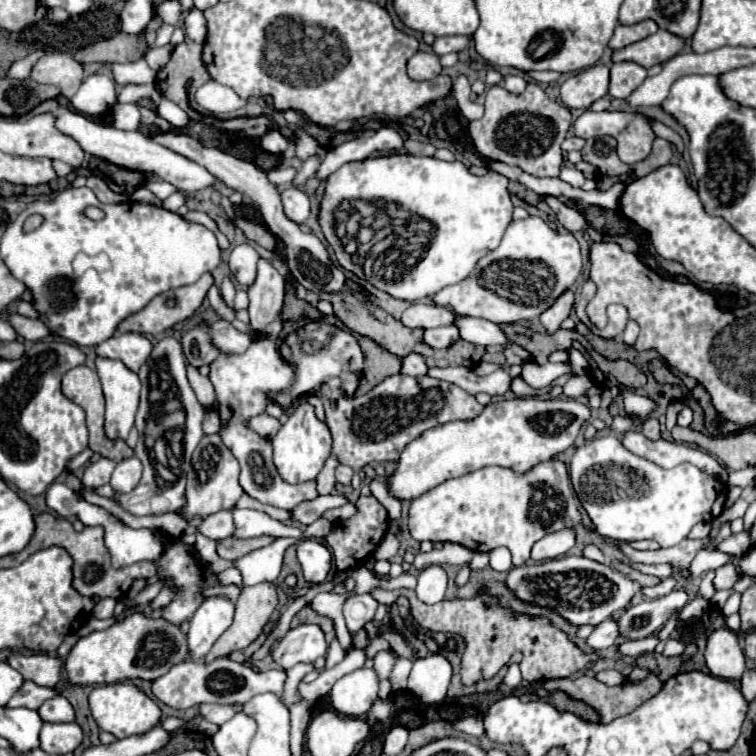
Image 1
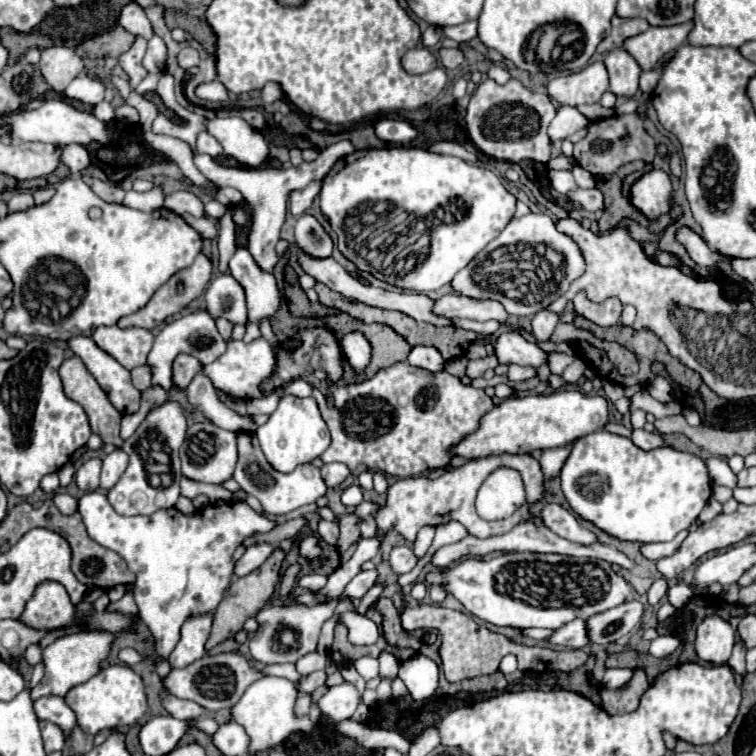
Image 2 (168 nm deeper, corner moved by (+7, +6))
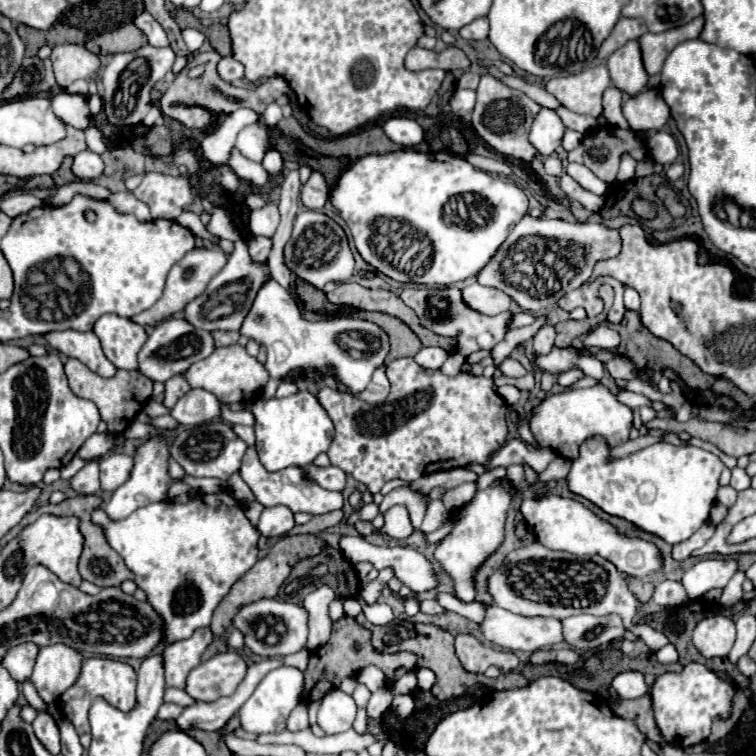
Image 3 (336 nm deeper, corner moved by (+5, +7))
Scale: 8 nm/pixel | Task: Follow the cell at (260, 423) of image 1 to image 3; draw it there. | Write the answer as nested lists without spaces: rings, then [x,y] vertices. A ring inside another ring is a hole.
[[[192,389],[176,403],[170,415],[178,423],[194,427],[200,423],[208,423],[210,419],[216,419],[220,415],[220,401],[210,391]]]

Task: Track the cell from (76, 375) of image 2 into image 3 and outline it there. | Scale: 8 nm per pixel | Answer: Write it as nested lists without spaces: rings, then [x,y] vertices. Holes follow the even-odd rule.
[[[68,359],[66,365],[66,375],[70,381],[70,389],[74,395],[82,397],[82,399],[90,399],[96,403],[96,407],[100,409],[100,417],[102,421],[108,425],[108,433],[110,435],[122,435],[124,429],[136,419],[136,415],[144,409],[144,403],[140,403],[134,397],[148,397],[152,395],[152,381],[144,375],[140,375],[140,371],[124,371],[118,369],[118,373],[114,377],[100,377],[96,373],[92,373],[84,363],[80,363],[78,359]]]

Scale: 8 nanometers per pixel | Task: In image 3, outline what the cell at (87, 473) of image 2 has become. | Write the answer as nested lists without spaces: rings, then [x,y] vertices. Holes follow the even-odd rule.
[[[88,463],[82,467],[72,479],[70,485],[80,495],[94,495],[100,491],[100,479],[98,479],[98,463]]]

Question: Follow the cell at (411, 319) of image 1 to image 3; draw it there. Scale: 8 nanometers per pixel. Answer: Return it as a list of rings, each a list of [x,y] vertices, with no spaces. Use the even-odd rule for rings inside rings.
[[[472,283],[462,289],[462,297],[472,309],[484,315],[498,315],[502,311],[508,311],[508,307],[512,305],[512,299],[504,295],[504,291],[496,287],[484,287],[480,283]]]

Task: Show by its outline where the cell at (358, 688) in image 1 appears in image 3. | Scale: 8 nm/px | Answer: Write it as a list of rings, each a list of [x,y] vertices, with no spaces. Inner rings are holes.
[[[334,689],[320,701],[318,725],[326,735],[348,731],[354,719],[356,719],[356,703],[348,693]]]

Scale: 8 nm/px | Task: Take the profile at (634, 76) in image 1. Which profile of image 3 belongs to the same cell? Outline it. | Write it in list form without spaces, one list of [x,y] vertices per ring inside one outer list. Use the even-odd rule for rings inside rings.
[[[630,41],[618,51],[614,51],[608,57],[606,65],[610,71],[612,83],[628,95],[638,95],[648,83],[648,73],[642,65],[642,51],[638,41]]]

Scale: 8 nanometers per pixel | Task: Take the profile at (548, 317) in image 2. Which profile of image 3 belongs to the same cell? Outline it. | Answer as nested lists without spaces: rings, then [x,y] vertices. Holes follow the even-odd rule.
[[[544,325],[536,335],[534,335],[534,353],[536,355],[546,355],[554,347],[554,327]]]

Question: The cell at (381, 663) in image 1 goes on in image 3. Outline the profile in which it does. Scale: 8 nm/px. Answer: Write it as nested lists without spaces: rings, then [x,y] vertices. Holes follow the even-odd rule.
[[[370,665],[370,667],[366,667],[366,669],[362,669],[358,673],[358,681],[362,681],[374,693],[374,691],[378,691],[384,685],[384,673],[378,667]]]

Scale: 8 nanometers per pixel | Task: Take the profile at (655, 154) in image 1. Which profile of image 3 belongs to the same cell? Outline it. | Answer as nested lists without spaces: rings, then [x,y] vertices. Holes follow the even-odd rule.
[[[596,127],[584,141],[568,153],[568,161],[586,165],[596,177],[606,183],[616,181],[620,157],[628,153],[634,159],[644,159],[646,145],[632,131],[618,127]]]

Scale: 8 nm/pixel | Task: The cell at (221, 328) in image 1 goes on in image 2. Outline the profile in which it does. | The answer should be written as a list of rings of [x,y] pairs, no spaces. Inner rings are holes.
[[[198,310],[198,312],[186,314],[186,316],[178,318],[178,320],[172,320],[154,338],[154,346],[152,346],[150,354],[148,354],[148,364],[154,368],[154,382],[170,392],[172,386],[168,386],[168,382],[172,380],[172,372],[170,372],[172,362],[180,352],[188,352],[188,354],[196,356],[202,364],[210,364],[218,356],[222,356],[222,352],[226,352],[226,346],[228,346],[228,342],[222,340],[222,336],[220,336],[220,332],[218,332],[218,328],[214,324],[214,318],[206,310]]]

